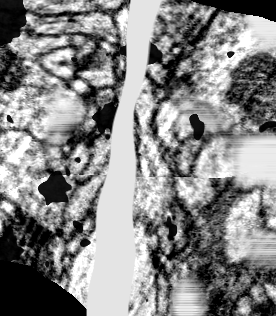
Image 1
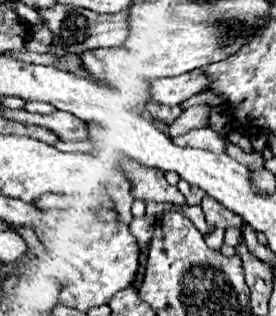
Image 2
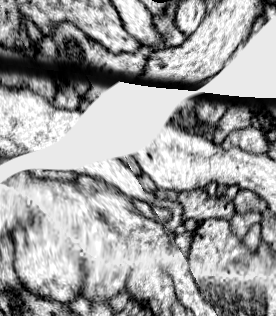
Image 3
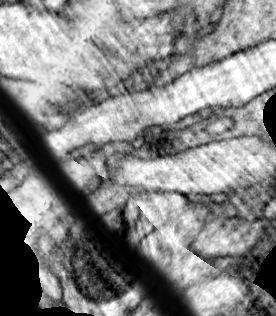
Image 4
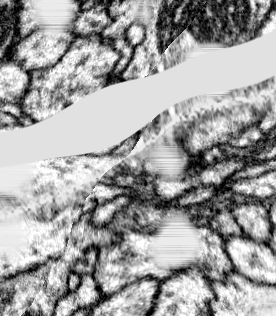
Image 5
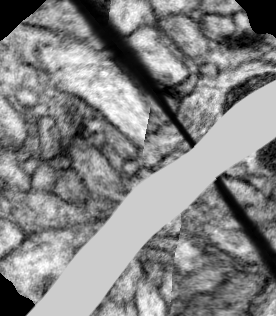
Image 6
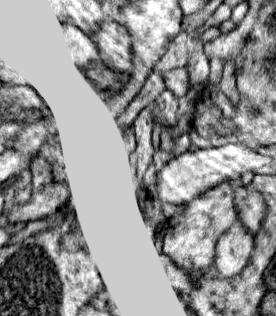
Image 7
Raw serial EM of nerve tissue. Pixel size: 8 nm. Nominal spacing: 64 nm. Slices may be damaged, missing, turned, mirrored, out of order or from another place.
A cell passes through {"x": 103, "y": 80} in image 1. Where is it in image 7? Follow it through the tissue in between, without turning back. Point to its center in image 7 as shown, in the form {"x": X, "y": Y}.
{"x": 41, "y": 171}

